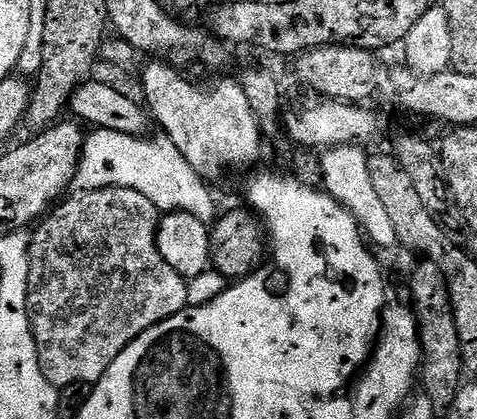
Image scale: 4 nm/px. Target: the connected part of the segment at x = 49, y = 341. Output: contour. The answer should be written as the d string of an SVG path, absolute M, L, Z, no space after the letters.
M101 188L100 190L72 193L66 200L60 201L34 227L31 234L31 251L29 252L27 311L31 317L31 327L37 344L41 372L45 372L45 380L49 380L49 384L62 388L78 382L92 384L99 382L101 376L105 376L105 372L109 372L109 364L113 364L113 360L117 360L117 356L121 356L121 352L125 352L125 348L129 348L129 344L133 344L133 340L137 340L137 336L141 336L141 332L145 332L157 324L177 316L182 310L188 309L187 279L181 277L177 272L173 272L173 268L169 268L169 264L165 264L165 260L161 260L161 252L157 248L160 217L161 212L155 207L153 200L141 196L141 192L133 192L133 188Z

